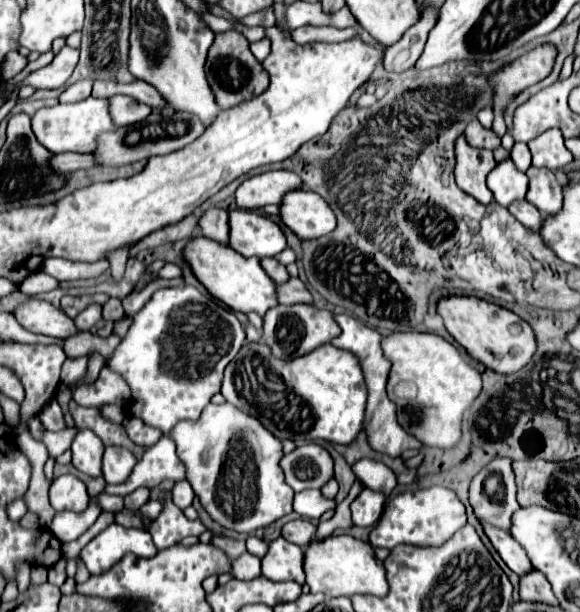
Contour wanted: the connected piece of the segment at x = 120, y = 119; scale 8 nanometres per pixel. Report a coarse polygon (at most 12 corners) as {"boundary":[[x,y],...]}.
{"boundary":[[110,96],[116,126],[144,120],[152,108],[130,98]]}

